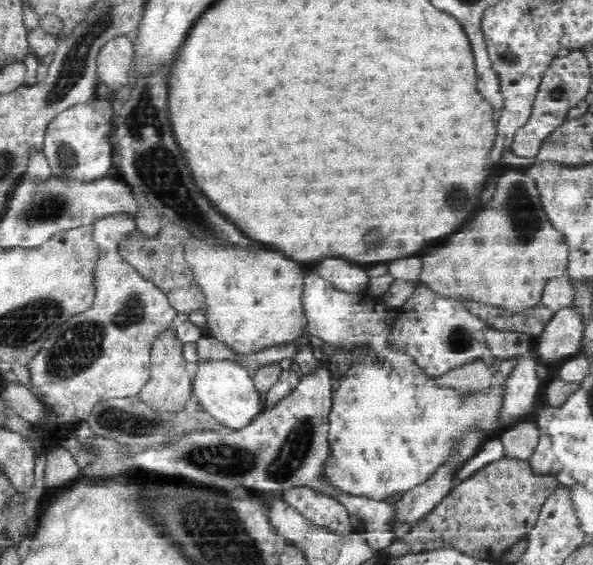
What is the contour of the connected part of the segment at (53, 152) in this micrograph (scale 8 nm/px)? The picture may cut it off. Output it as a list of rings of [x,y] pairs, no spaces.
[[[77,104],[54,117],[46,129],[42,152],[47,156],[52,175],[63,179],[90,183],[101,180],[109,173],[113,162],[110,135],[112,121],[101,116],[91,104]]]

